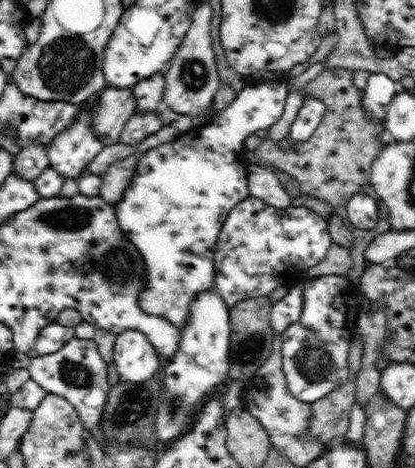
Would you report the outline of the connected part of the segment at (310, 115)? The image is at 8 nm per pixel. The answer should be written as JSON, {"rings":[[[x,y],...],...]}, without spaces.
{"rings":[[[305,96],[303,107],[299,109],[299,113],[297,113],[297,117],[295,117],[293,125],[291,125],[290,138],[294,143],[301,143],[301,141],[312,139],[312,135],[321,123],[324,115],[324,102]]]}

